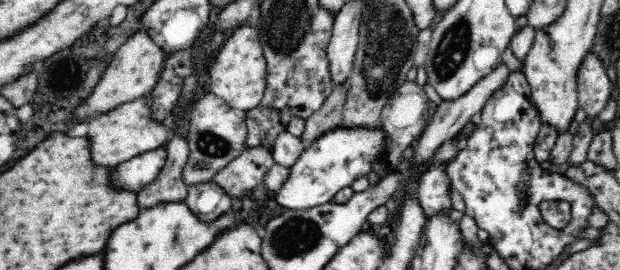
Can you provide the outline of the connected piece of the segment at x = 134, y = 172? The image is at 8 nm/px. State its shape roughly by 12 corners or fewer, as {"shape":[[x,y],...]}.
{"shape":[[166,146],[113,167],[119,188],[138,192],[166,164]]}

